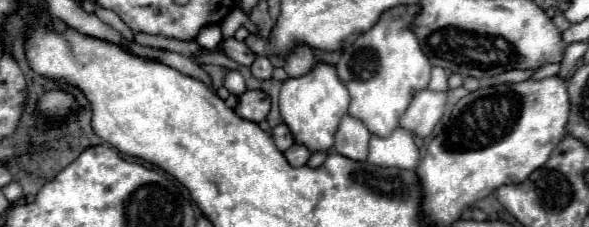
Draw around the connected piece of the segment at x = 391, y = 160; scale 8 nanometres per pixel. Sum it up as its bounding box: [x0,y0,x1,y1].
[367,129,419,169]

